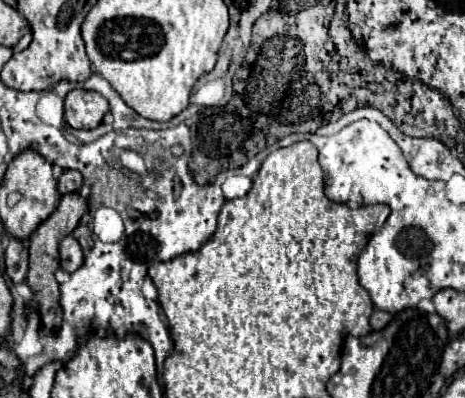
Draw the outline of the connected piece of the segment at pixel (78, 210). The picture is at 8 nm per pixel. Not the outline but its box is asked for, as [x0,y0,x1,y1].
[26,193,88,327]

